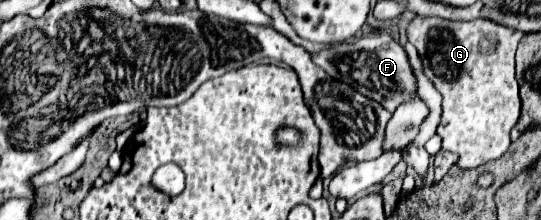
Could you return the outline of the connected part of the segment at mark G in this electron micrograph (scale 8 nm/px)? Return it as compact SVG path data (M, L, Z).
M416 16L408 26L408 40L426 62L422 64L424 74L444 98L442 122L436 134L442 138L444 150L458 154L456 166L462 170L496 160L510 148L510 132L522 108L514 76L514 54L520 38L520 32L482 18L452 22Z

